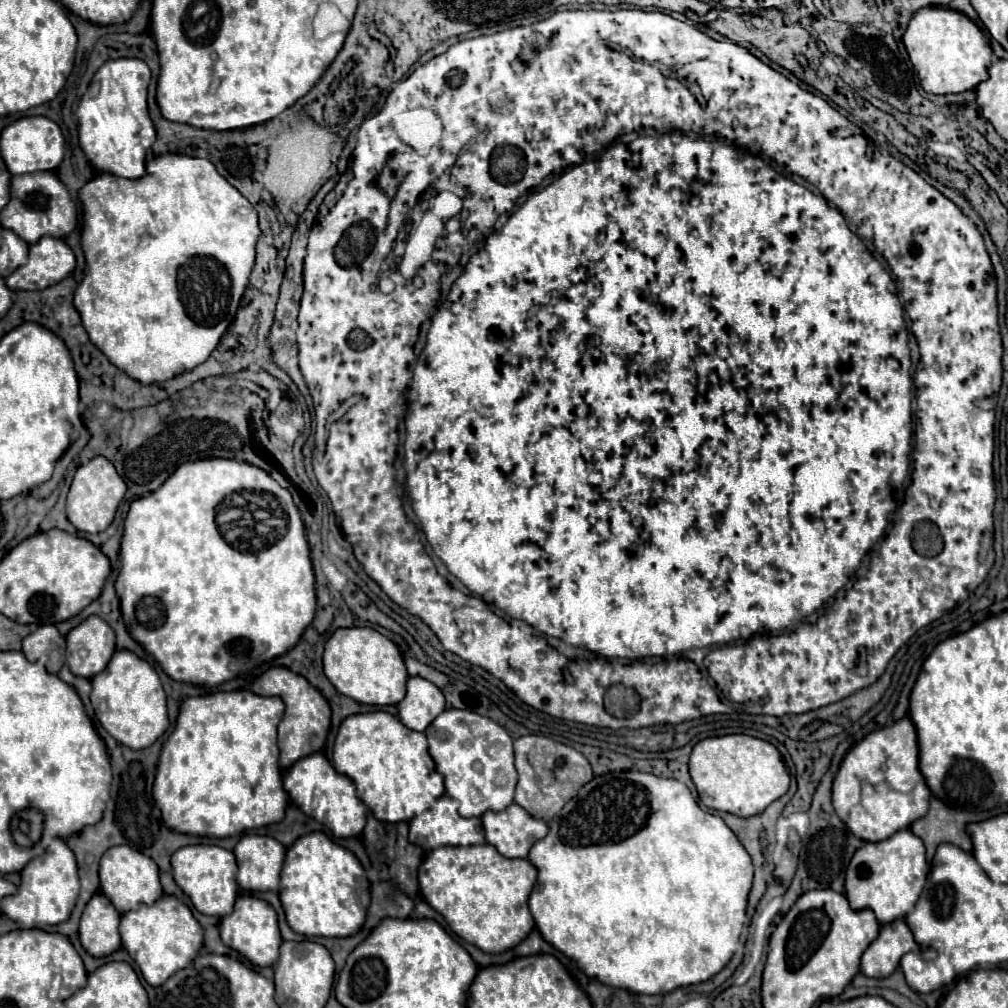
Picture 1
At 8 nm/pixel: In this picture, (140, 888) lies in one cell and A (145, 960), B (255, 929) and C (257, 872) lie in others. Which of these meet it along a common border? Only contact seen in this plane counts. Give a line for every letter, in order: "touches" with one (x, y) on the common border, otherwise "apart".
A: touches (140, 905)
B: apart
C: apart

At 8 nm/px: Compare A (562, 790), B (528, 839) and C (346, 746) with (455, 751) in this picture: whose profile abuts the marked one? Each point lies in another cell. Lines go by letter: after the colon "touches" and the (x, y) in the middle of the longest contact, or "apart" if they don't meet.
A: touches (515, 769)
B: touches (497, 811)
C: touches (434, 762)

